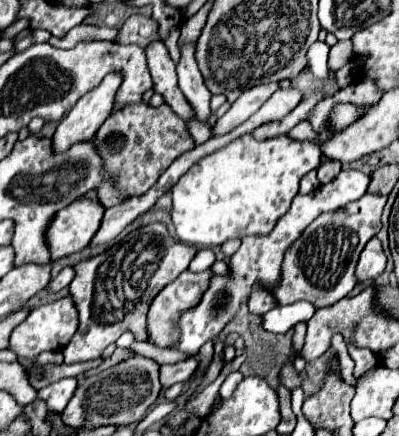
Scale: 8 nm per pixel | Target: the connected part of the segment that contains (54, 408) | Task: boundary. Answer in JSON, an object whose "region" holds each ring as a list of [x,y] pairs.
{"region":[[[68,377],[68,379],[62,379],[58,383],[52,383],[48,385],[46,389],[38,391],[36,399],[32,401],[32,405],[36,401],[44,401],[46,409],[48,409],[48,415],[52,413],[62,413],[62,409],[66,407],[66,403],[70,401],[70,397],[74,395],[74,389],[76,389],[78,381],[74,377]]]}

